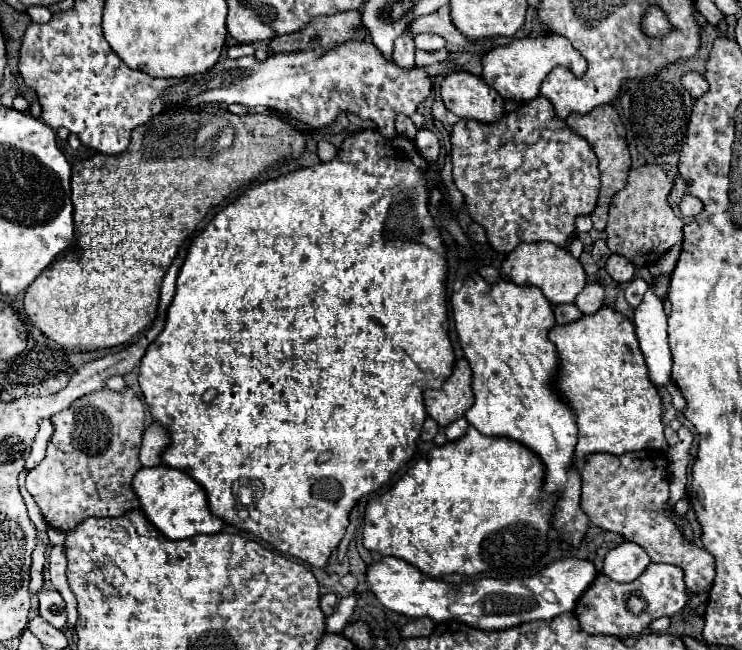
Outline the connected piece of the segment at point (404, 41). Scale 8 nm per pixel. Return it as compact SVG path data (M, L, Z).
M403 32L395 40L395 52L393 52L393 62L399 68L413 68L415 66L415 44L409 32Z

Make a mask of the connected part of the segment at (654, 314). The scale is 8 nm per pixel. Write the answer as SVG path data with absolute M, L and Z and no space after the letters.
M647 290L643 302L635 310L633 322L649 368L649 378L657 388L663 388L671 382L671 350L667 344L667 316L655 292Z

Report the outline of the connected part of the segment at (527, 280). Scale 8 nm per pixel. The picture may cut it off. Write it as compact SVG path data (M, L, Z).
M549 242L519 244L515 250L511 250L505 256L501 270L515 284L537 286L553 306L573 302L575 296L585 286L585 270L583 270L581 262L577 258L573 258L567 248L555 246L555 244L549 244Z

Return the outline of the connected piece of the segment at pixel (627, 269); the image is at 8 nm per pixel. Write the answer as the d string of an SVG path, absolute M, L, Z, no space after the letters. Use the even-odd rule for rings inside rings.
M611 254L607 264L605 264L609 276L615 280L615 282L631 282L633 280L633 274L635 274L635 268L633 264L625 258L625 256L619 256L619 254Z

